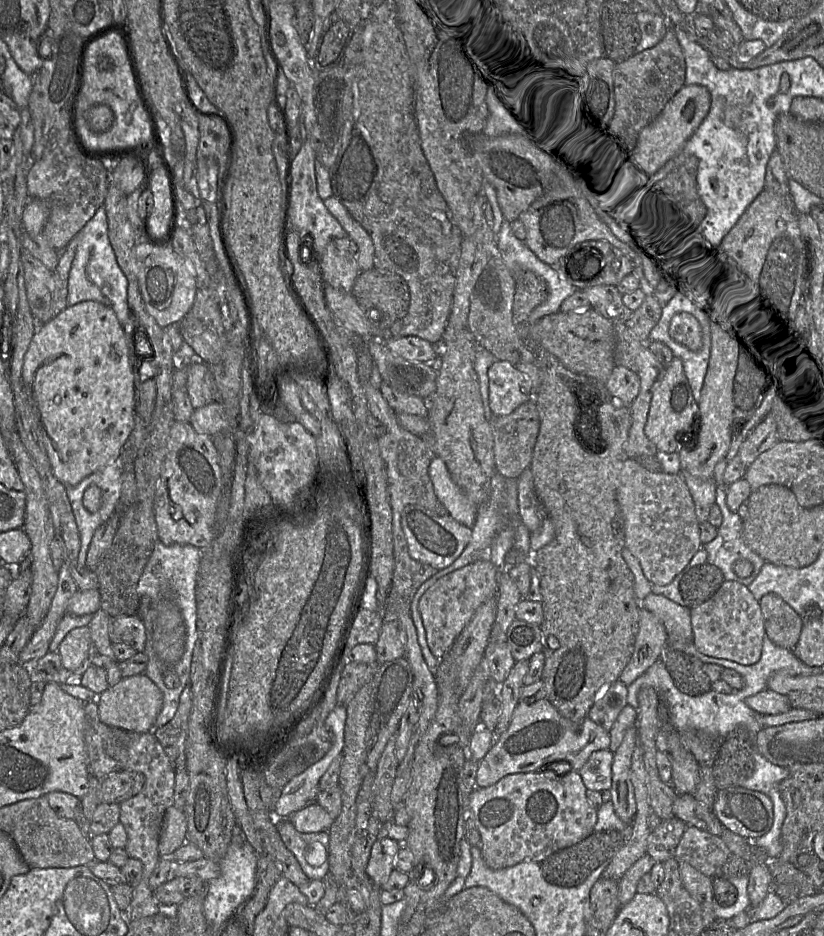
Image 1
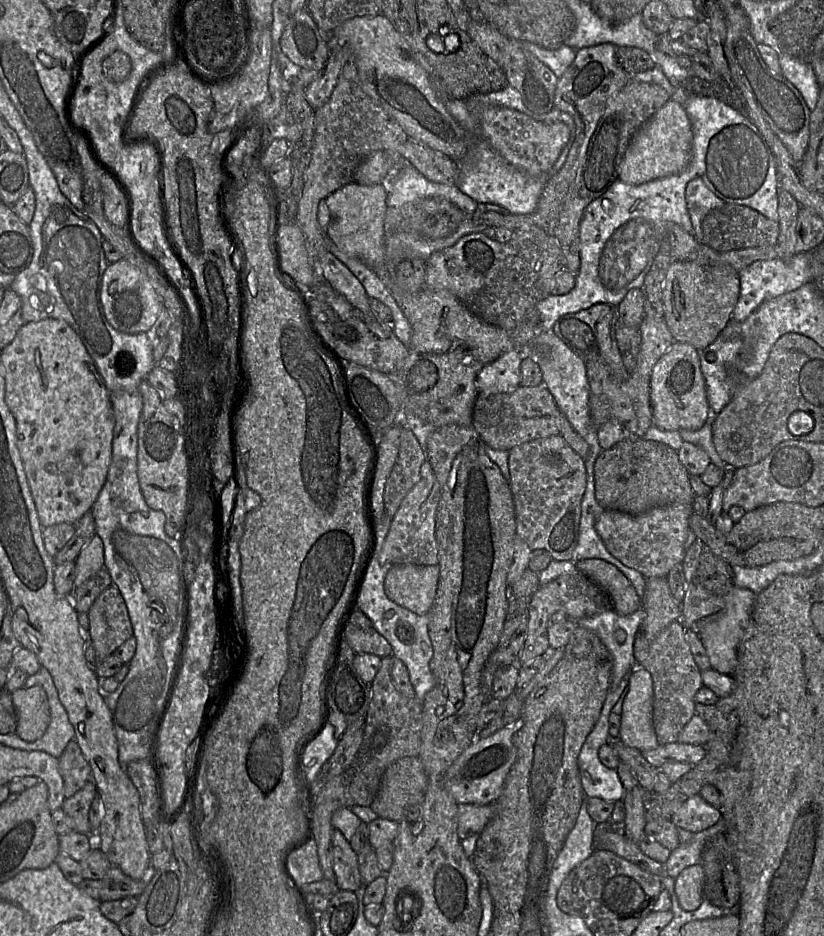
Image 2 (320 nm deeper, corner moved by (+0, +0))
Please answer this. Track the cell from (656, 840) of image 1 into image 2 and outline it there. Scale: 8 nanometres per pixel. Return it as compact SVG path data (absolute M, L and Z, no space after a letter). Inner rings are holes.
M700 794L685 800L671 815L670 821L680 832L701 832L713 826L721 818L719 808L705 801Z

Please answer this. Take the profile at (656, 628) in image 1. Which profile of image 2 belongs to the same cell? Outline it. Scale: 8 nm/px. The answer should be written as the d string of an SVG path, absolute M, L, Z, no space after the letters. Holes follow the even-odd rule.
M589 558L577 562L576 566L608 595L612 609L619 615L630 615L642 606L642 598L632 583L613 564Z

